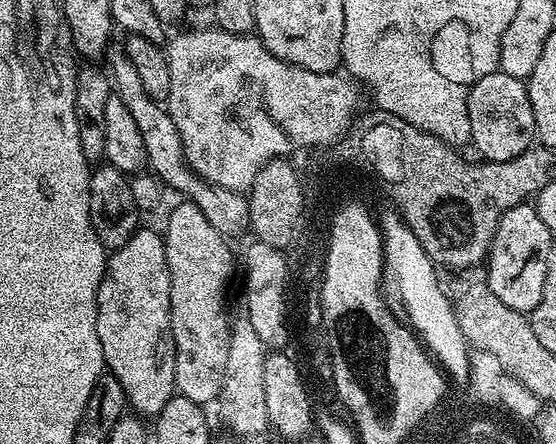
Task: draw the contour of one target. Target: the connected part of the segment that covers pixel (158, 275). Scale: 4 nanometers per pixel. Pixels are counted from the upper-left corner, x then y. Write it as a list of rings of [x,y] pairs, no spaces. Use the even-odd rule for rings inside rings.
[[[141,227],[121,249],[111,250],[96,300],[96,330],[107,372],[122,383],[129,406],[140,415],[160,413],[176,393],[171,286],[166,247],[157,230]]]

